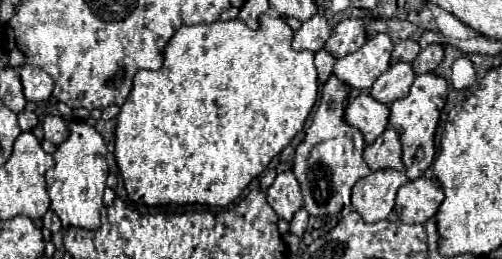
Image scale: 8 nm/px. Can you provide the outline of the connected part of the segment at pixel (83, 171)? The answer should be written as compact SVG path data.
M71 122L69 138L57 148L53 154L55 166L47 170L47 190L51 198L51 210L61 218L63 226L79 226L79 228L99 228L99 210L103 206L103 190L109 175L106 156L106 142L99 132L85 122Z

